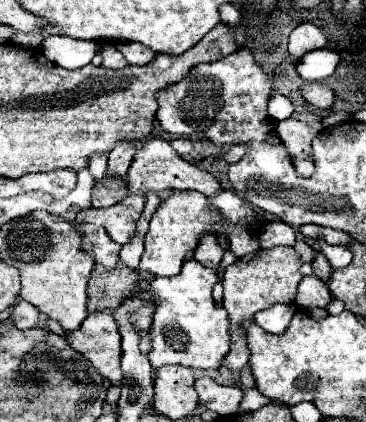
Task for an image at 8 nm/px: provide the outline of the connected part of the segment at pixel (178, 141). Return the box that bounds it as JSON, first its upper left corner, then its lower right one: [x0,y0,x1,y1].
[171,138,193,156]

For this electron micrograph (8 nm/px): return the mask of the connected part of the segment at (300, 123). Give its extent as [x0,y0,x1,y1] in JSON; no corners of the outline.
[277,112,323,176]

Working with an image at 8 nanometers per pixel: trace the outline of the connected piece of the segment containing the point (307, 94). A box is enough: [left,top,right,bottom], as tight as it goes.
[303,82,333,110]

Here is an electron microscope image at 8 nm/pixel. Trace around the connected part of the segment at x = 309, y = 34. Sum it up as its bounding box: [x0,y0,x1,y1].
[289,22,327,60]

